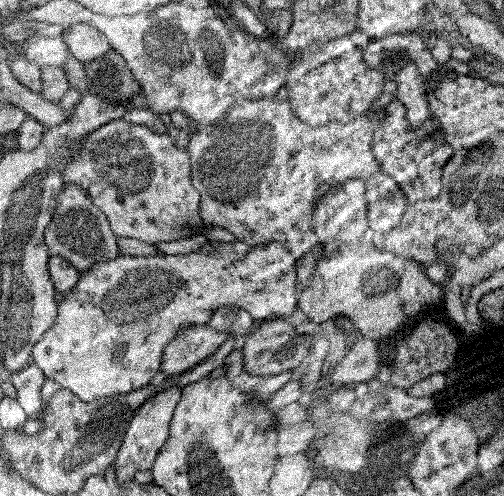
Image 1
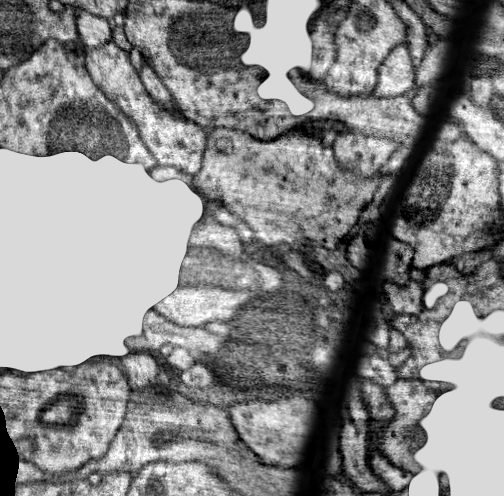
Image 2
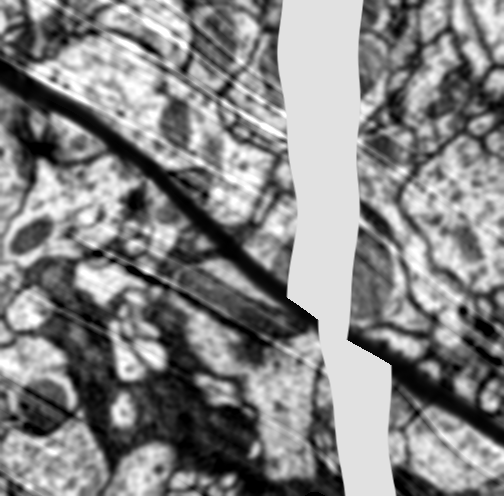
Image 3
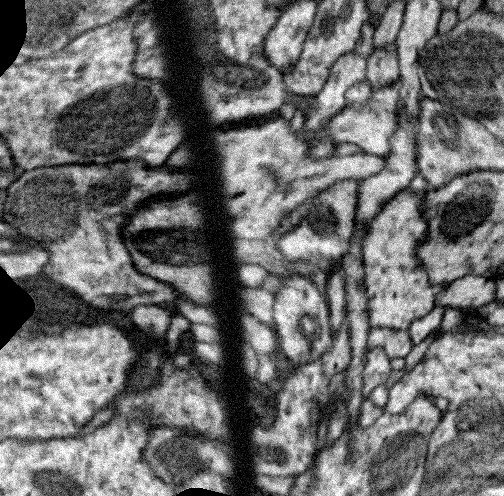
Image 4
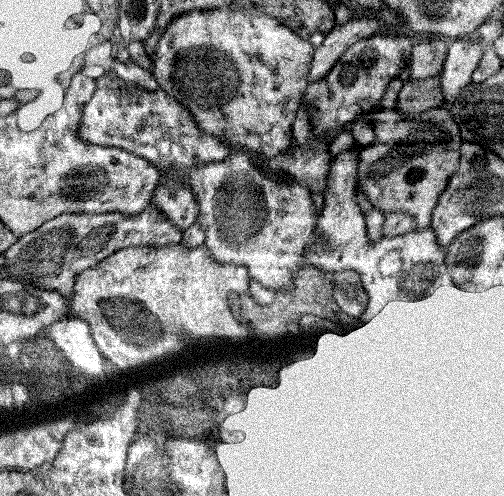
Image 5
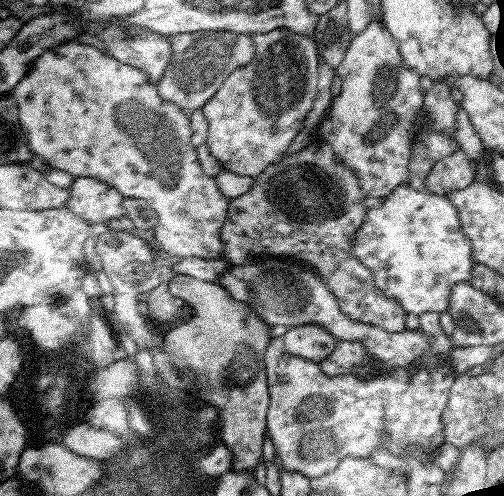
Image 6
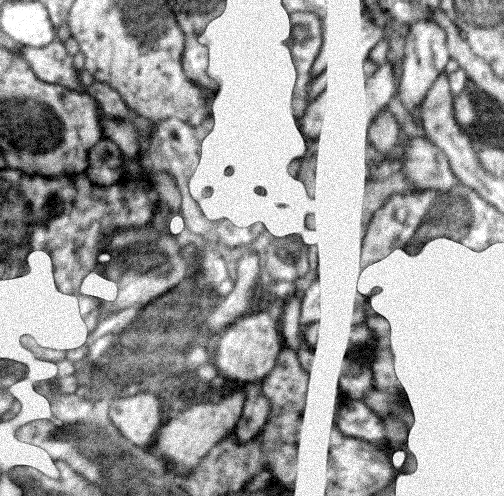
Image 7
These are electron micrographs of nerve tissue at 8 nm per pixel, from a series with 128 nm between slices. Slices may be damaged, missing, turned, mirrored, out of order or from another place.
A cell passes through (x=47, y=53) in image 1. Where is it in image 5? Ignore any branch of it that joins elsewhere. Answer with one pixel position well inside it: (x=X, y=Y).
(x=464, y=55)

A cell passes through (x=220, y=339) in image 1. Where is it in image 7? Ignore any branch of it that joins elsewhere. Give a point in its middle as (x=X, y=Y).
(x=338, y=469)

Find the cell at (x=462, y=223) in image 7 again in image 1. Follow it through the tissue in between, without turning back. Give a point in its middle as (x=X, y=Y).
(x=65, y=276)

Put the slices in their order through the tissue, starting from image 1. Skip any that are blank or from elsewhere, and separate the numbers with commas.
1, 6, 3, 5, 4, 2, 7

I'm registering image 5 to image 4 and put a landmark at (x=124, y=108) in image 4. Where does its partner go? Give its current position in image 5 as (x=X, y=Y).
(x=99, y=170)

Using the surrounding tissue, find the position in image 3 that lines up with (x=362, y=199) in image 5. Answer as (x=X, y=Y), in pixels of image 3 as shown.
(x=263, y=140)

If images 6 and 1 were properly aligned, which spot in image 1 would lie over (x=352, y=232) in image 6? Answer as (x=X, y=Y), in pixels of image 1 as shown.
(x=291, y=133)

